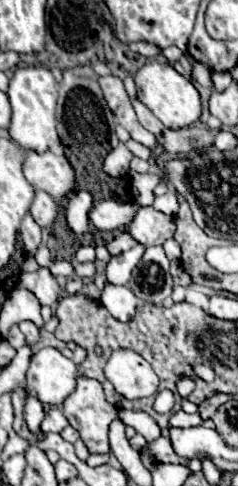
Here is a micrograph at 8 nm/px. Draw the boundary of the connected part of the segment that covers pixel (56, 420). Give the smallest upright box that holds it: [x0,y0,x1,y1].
[42,408,68,432]

